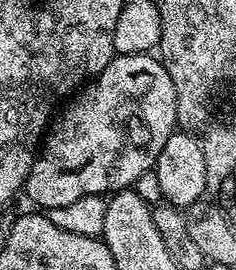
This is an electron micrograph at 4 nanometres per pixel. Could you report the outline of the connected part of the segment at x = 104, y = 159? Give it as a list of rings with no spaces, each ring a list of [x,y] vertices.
[[[119,54],[108,64],[108,68],[104,68],[104,72],[93,79],[93,86],[94,91],[86,99],[75,97],[75,102],[53,119],[44,135],[24,187],[24,194],[38,205],[35,207],[39,211],[64,208],[64,204],[72,204],[80,200],[80,196],[109,196],[133,187],[140,175],[154,169],[160,148],[164,148],[164,144],[168,144],[168,136],[175,133],[178,121],[176,92],[168,72],[157,57],[150,54]]]

